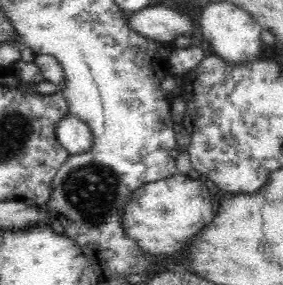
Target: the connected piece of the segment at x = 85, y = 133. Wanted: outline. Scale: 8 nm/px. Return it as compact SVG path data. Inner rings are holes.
M69 114L57 123L55 134L57 140L69 154L83 154L91 150L93 135L88 123Z

